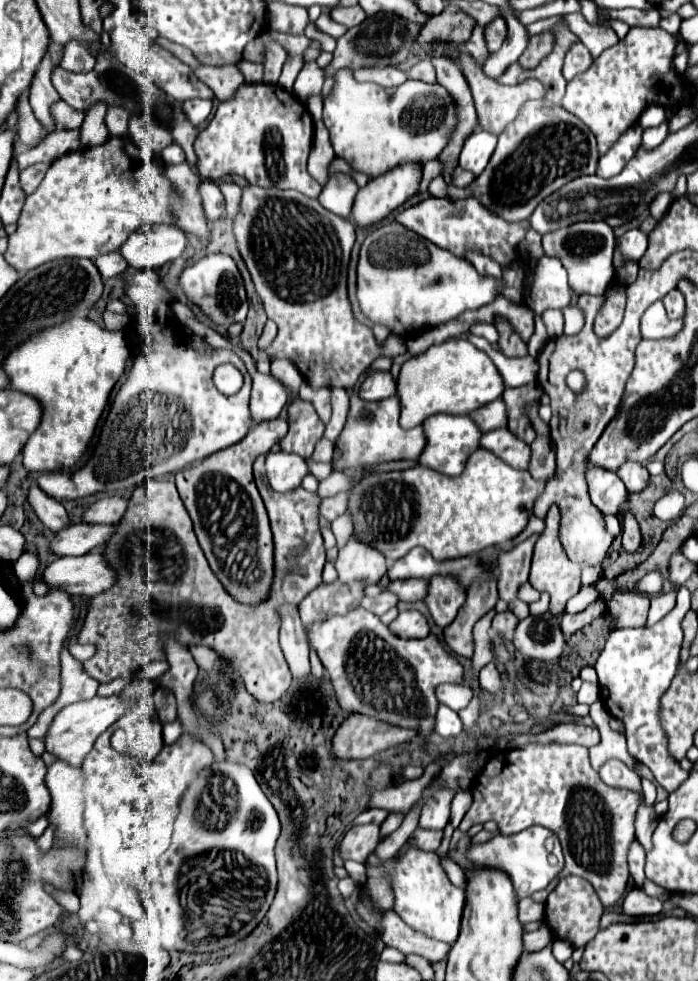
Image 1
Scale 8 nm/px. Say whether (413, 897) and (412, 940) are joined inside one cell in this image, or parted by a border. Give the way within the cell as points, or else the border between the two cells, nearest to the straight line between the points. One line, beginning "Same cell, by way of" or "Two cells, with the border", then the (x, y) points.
Two cells, with the border (392, 908), (410, 928), (424, 933), (431, 939), (438, 939), (452, 945)

